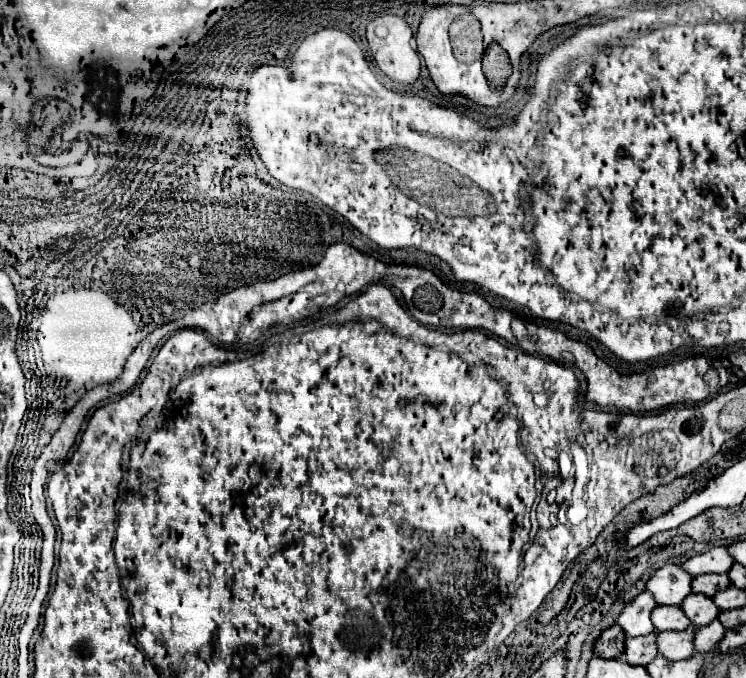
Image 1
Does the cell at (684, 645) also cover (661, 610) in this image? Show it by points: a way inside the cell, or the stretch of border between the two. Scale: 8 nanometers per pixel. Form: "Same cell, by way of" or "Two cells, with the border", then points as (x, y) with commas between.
Two cells, with the border (657, 632), (673, 630), (683, 631), (684, 629), (688, 629), (688, 627), (691, 627), (691, 624)

